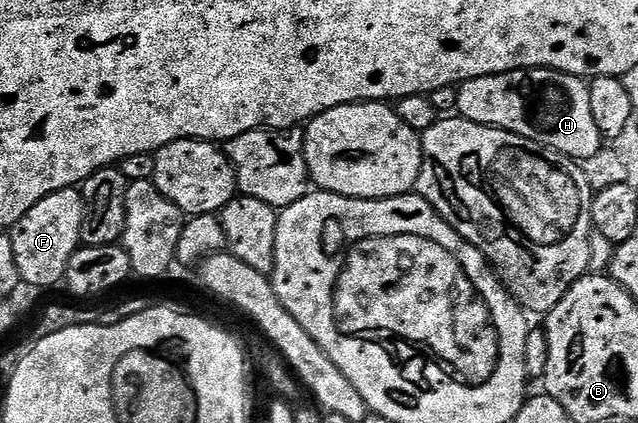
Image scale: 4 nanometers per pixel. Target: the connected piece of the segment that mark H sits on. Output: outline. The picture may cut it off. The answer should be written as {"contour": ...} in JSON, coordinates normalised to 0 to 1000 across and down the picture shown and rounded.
{"contour":[[[846,161],[842,165],[801,165],[796,175],[774,175],[773,180],[754,180],[743,184],[719,203],[719,248],[716,253],[718,277],[732,279],[738,288],[746,288],[755,298],[771,298],[781,307],[796,307],[810,322],[826,326],[831,336],[839,336],[843,345],[854,345],[861,355],[870,355],[881,364],[884,374],[898,374],[912,378],[923,369],[936,369],[936,359],[947,352],[948,329],[936,303],[936,284],[929,284],[929,255],[923,255],[923,201],[915,187],[898,180],[897,175],[882,175],[876,165],[859,165]]]}

